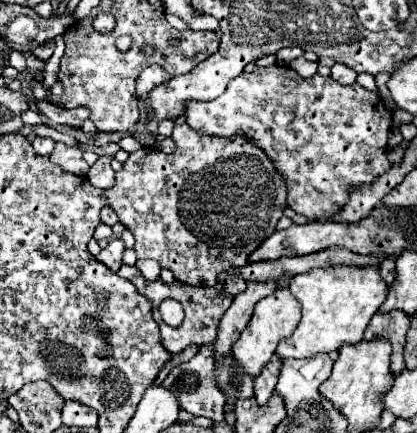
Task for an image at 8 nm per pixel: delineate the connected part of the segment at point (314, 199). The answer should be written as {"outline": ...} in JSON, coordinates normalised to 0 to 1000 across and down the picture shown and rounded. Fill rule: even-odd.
{"outline":[[[652,148],[643,157],[609,157],[600,171],[580,166],[518,231],[456,236],[446,254],[446,277],[460,296],[489,309],[528,309],[547,319],[585,305],[662,374],[662,388],[686,411],[691,476],[705,490],[729,494],[748,508],[772,508],[811,490],[830,471],[844,430],[882,425],[940,383],[926,365],[940,263],[916,240],[902,212],[887,212],[863,194],[820,199],[801,180],[777,180],[767,171],[748,180],[724,180],[691,152]]]}

